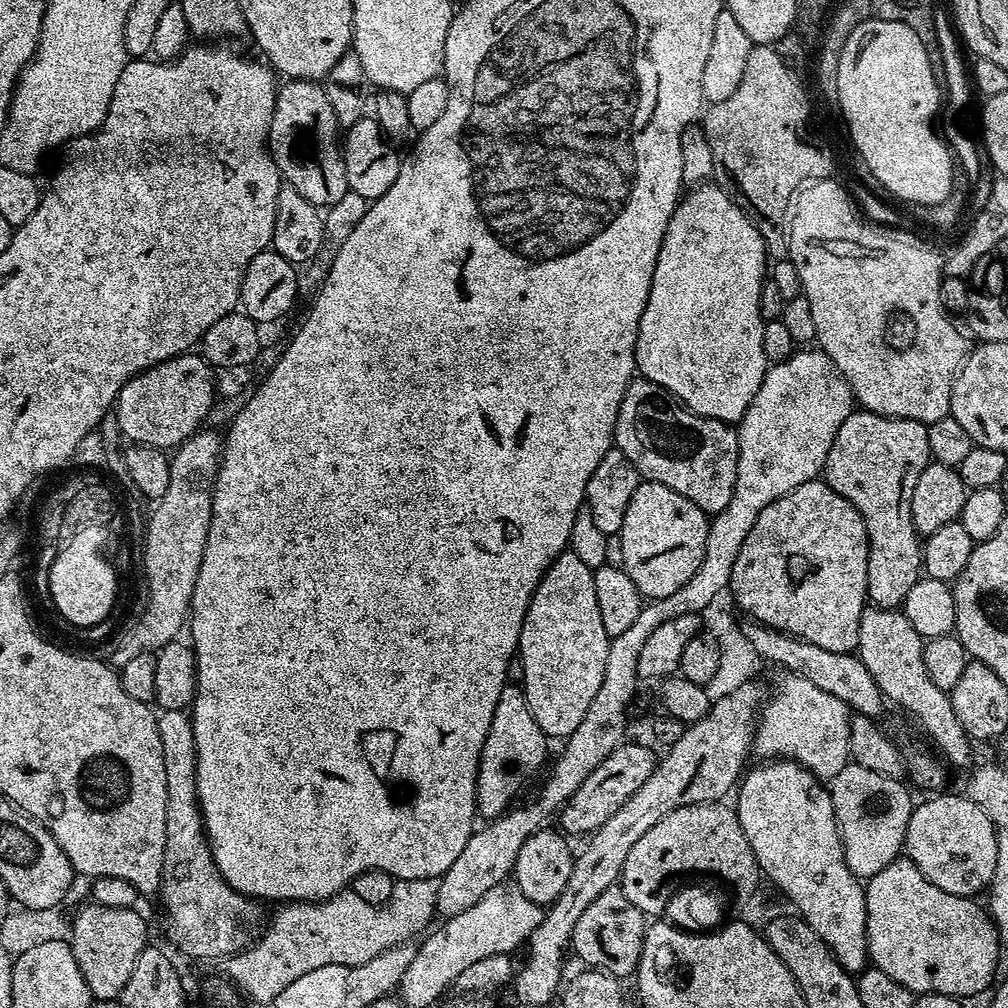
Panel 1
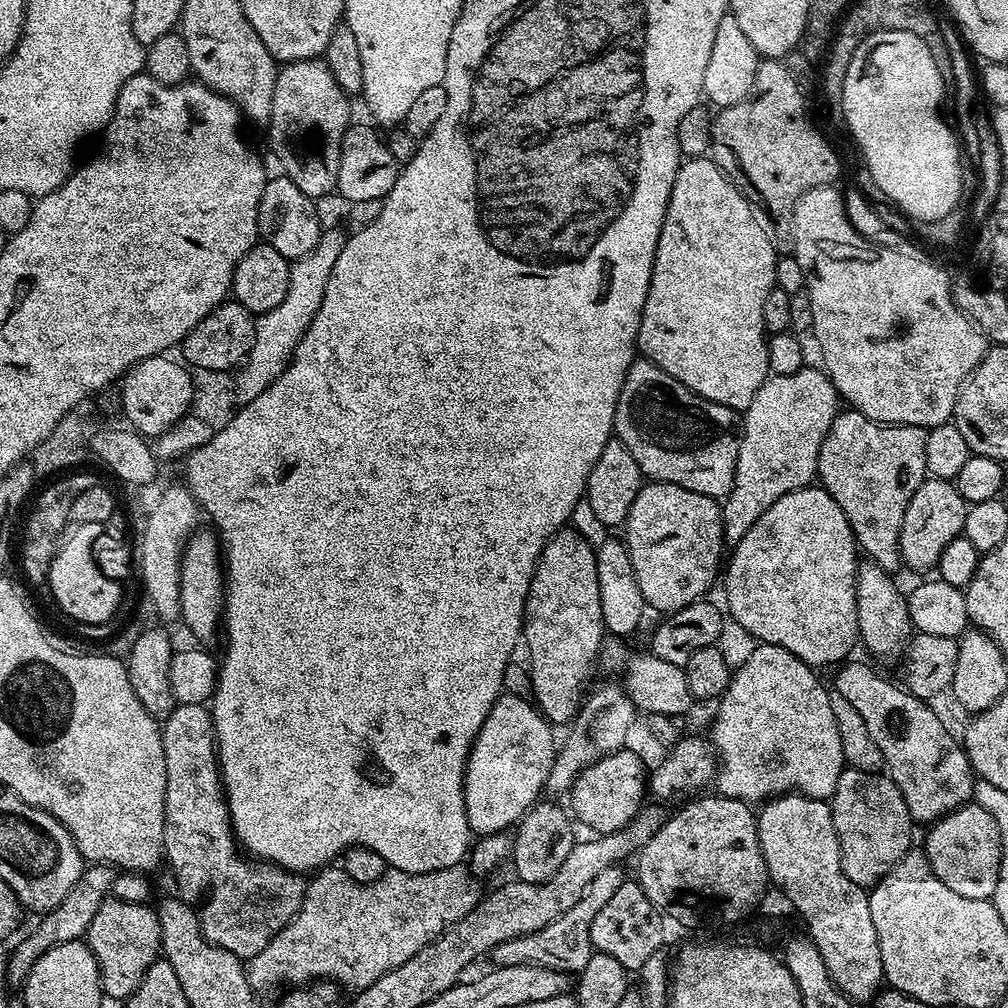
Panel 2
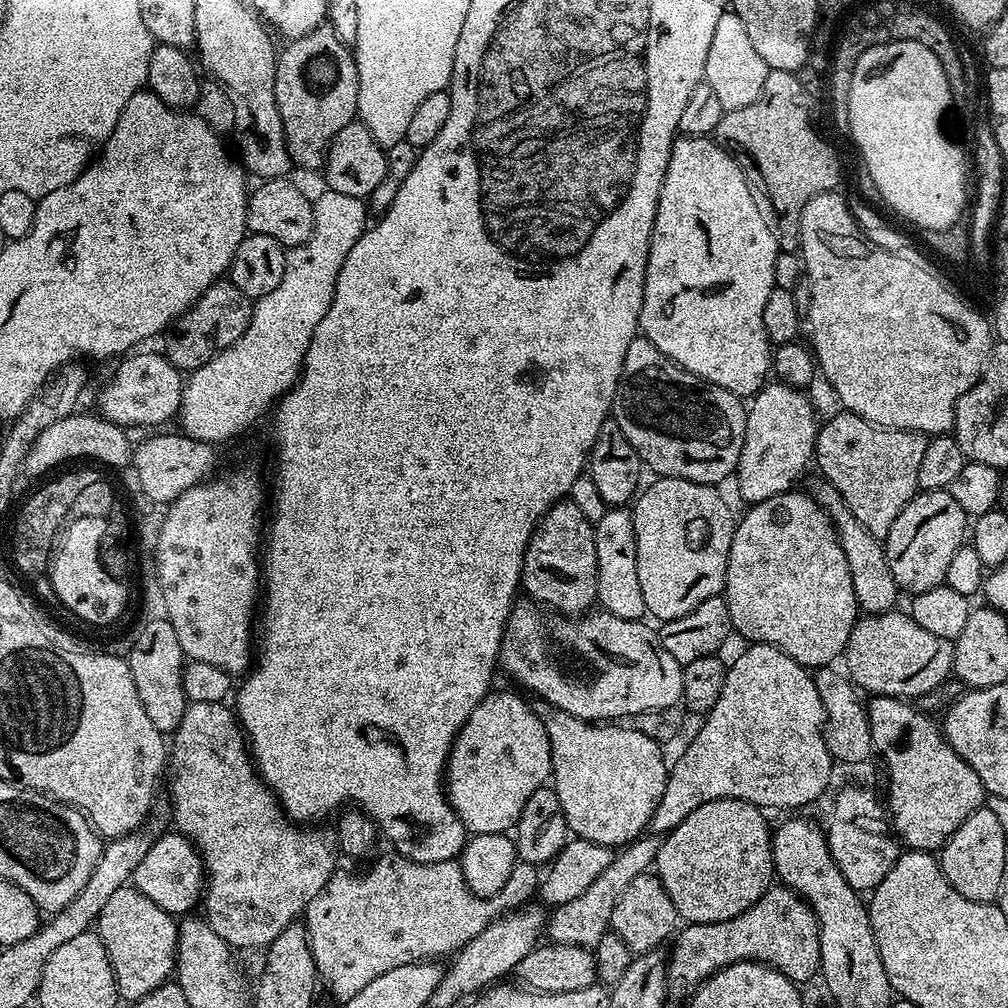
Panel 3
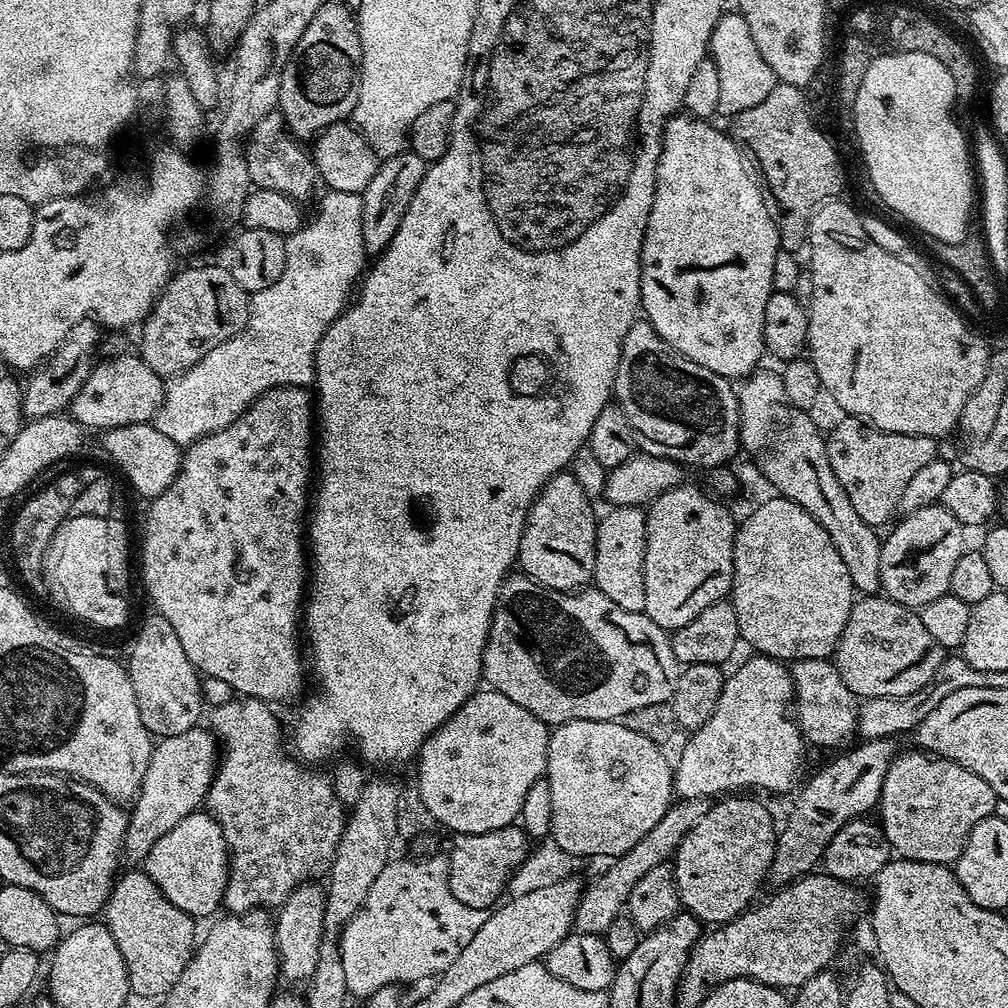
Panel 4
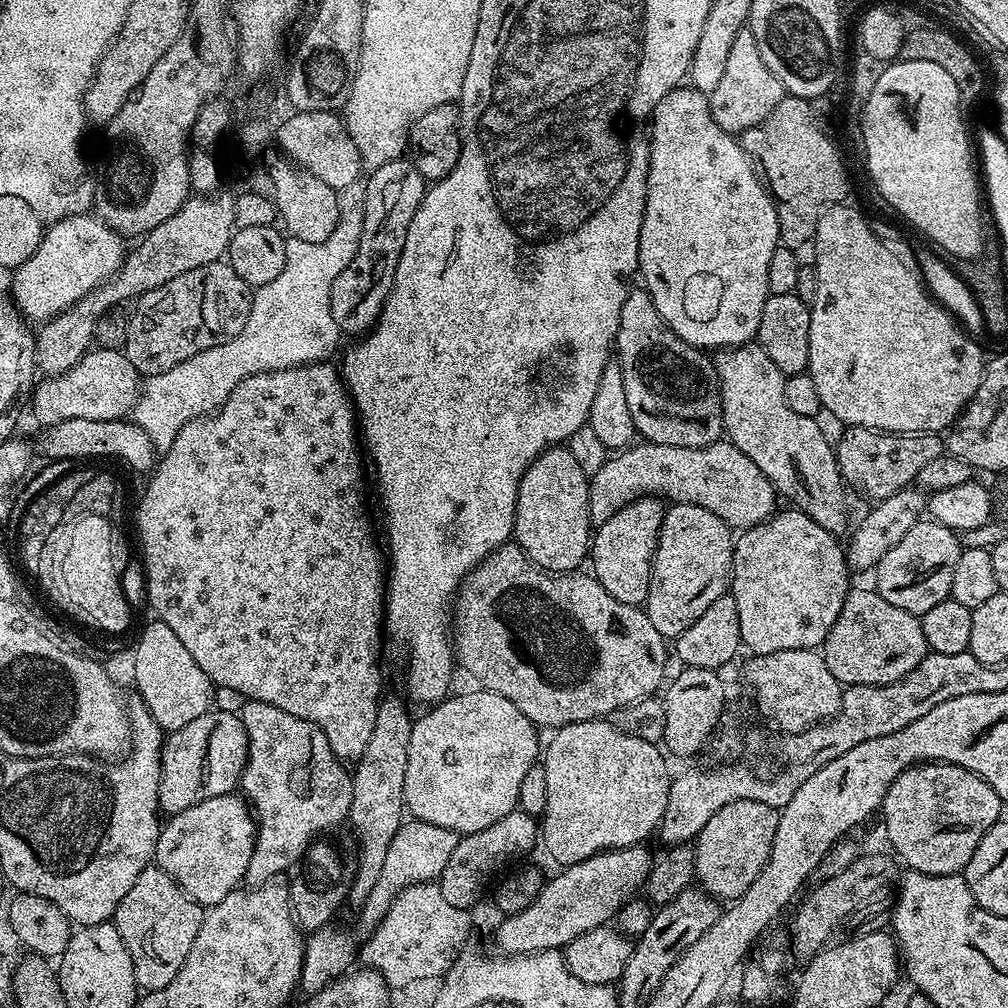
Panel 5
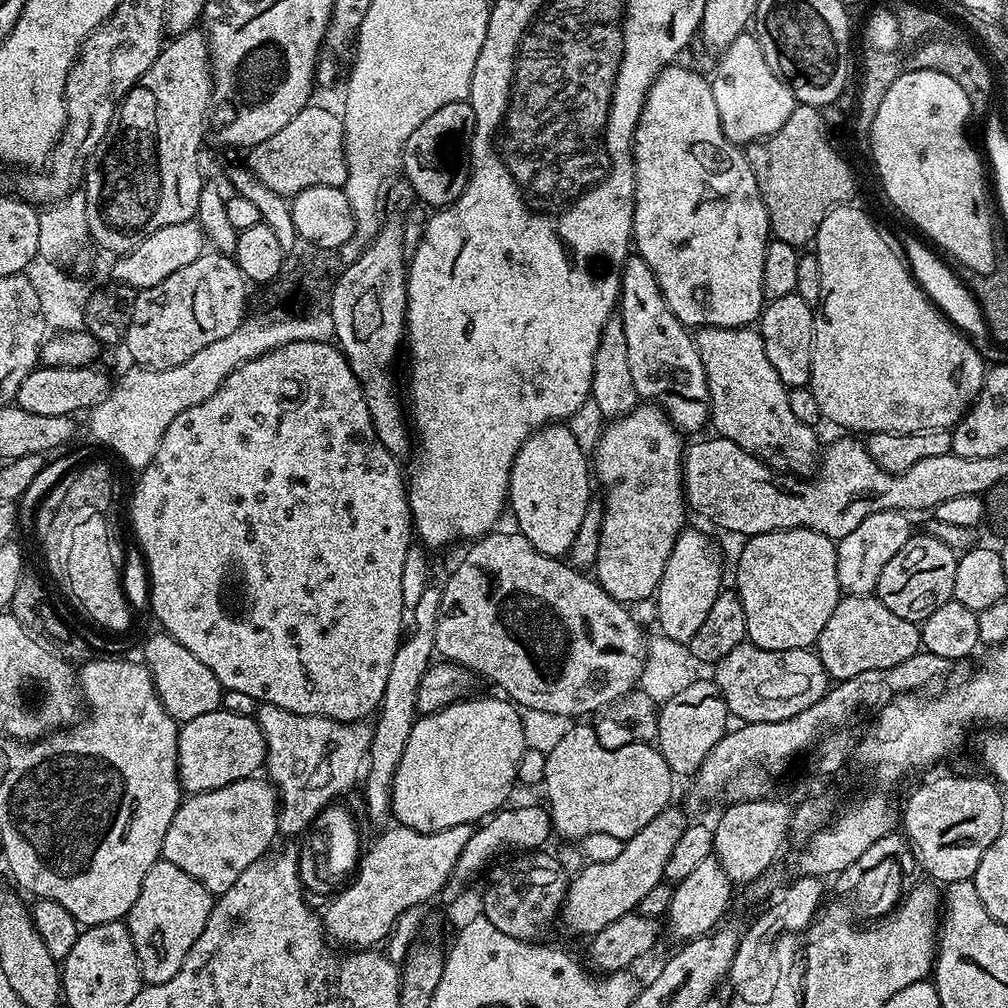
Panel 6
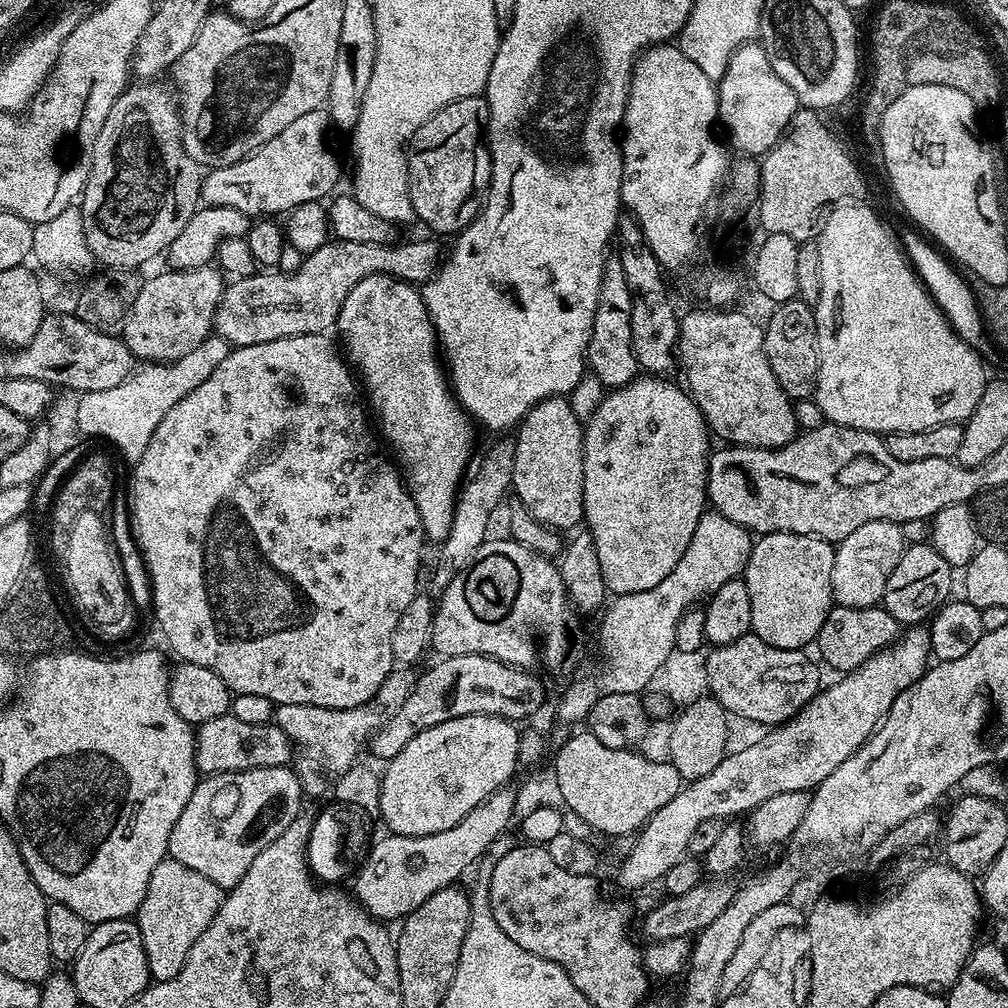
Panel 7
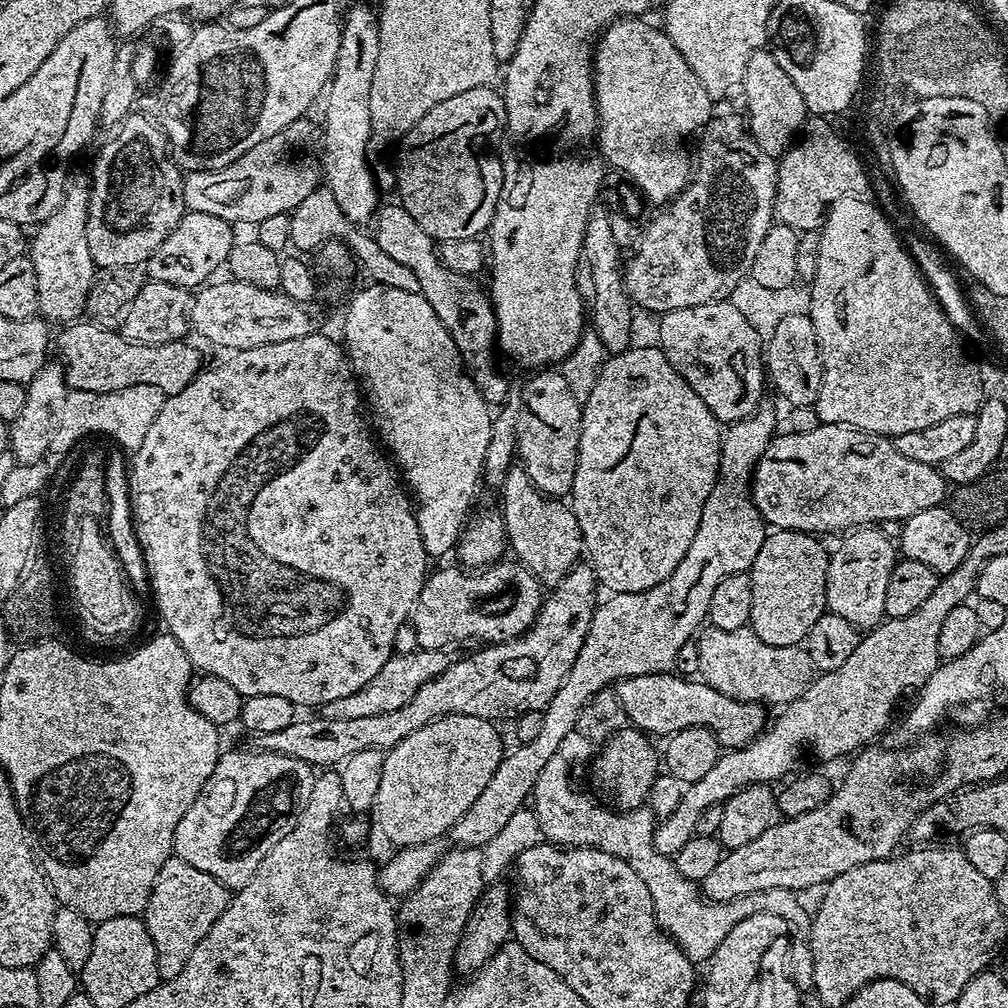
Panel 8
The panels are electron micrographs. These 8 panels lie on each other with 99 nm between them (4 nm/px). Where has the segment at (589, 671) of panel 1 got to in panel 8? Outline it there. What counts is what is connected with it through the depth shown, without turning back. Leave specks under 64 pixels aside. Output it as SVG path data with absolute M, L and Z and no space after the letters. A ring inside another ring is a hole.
M536 370L531 373L532 376L528 381L522 384L523 392L522 402L524 408L521 410L521 420L517 424L517 440L516 440L516 453L519 463L524 465L526 474L530 474L530 482L534 482L534 486L539 492L543 492L545 496L553 498L564 498L569 495L574 486L574 470L578 466L578 442L580 441L580 414L582 411L581 401L574 398L574 394L570 394L570 385L566 382L563 371L560 370Z

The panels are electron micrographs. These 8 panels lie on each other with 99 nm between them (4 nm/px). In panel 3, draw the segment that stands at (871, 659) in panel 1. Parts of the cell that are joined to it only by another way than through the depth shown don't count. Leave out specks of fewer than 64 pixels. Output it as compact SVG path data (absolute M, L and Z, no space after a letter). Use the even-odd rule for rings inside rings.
M816 478L810 487L810 494L826 510L826 514L832 519L836 533L840 536L842 554L846 554L846 566L850 566L850 582L854 582L854 598L856 599L857 609L861 613L869 616L876 616L880 612L891 612L897 607L896 596L898 589L894 582L894 574L890 574L890 562L886 562L886 554L881 537L870 534L854 514L842 502L842 494L834 490L828 481L823 478Z

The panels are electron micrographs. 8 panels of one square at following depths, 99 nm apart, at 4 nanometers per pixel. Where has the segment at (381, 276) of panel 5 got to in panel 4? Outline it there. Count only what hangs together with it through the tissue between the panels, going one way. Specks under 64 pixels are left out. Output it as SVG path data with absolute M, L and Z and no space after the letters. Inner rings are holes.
M405 150L379 161L370 186L362 193L362 242L368 254L379 254L392 240L410 206L410 198L424 177L426 162L418 154Z

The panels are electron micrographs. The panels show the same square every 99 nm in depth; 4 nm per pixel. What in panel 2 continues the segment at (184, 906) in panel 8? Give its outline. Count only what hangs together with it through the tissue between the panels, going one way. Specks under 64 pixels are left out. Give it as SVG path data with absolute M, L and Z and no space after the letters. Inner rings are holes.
M109 898L104 901L102 906L98 906L98 914L94 914L94 922L90 922L86 933L86 943L100 967L100 986L109 1001L111 999L120 1000L120 1002L127 1001L142 982L146 970L150 970L152 963L161 955L160 923L155 911L148 907L147 903L135 904L134 902L122 902L115 898Z

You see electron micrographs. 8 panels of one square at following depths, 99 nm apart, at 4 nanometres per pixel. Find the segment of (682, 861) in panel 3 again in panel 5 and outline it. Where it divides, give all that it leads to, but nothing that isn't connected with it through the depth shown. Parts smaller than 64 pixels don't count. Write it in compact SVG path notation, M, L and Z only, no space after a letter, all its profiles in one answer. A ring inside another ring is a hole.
M730 802L730 806L722 806L718 814L702 826L702 830L696 835L694 847L696 850L696 880L699 887L707 892L709 896L715 896L720 902L735 902L750 890L750 882L762 874L762 866L770 858L770 846L774 846L774 830L778 830L778 818L780 817L777 809L766 806L762 802Z

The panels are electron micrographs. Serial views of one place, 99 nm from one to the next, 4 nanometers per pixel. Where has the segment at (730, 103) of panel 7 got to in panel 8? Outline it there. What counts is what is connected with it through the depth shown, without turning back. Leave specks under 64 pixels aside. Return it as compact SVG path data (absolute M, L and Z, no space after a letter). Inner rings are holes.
M761 50L750 54L750 62L746 62L746 74L742 85L746 111L746 123L754 142L766 154L779 158L792 147L801 135L810 113L798 86L790 79L790 74L778 66L778 58L770 50Z

